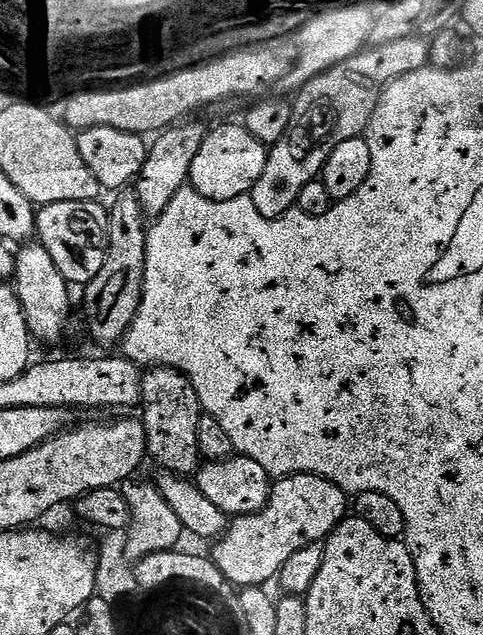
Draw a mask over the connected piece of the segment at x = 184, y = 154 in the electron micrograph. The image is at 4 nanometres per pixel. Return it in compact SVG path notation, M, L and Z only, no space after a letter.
M177 123L163 130L149 144L146 163L134 182L134 192L142 203L145 218L161 217L166 207L170 207L170 199L174 199L174 195L178 195L178 191L182 191L189 184L190 167L194 167L194 155L198 155L202 148L206 129L205 126L188 124Z

